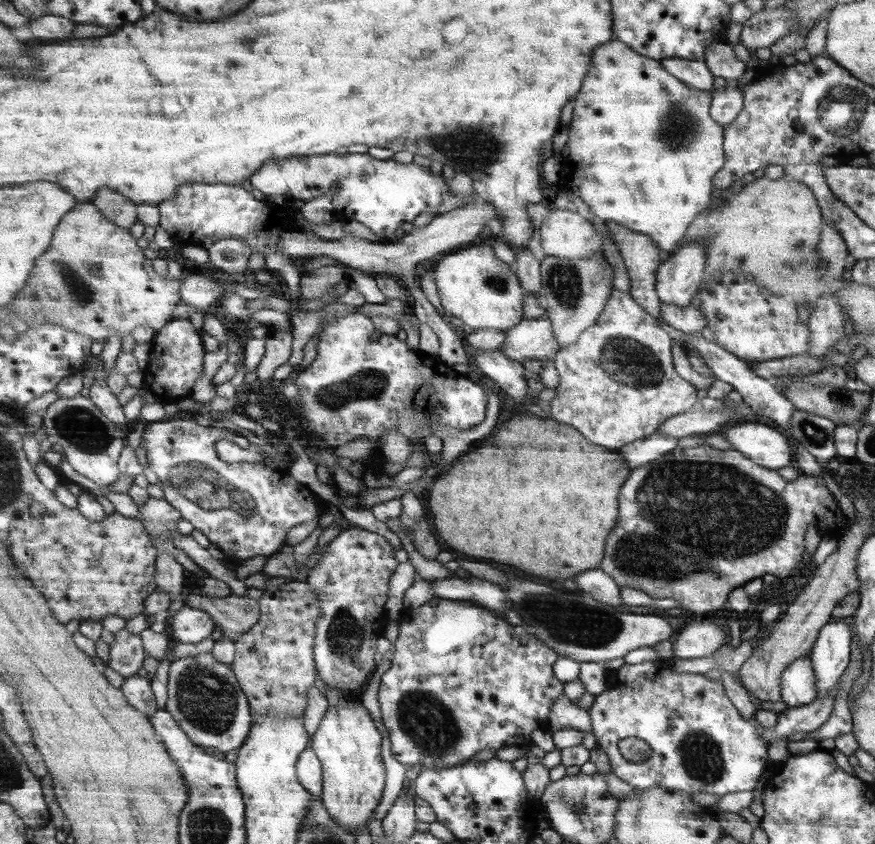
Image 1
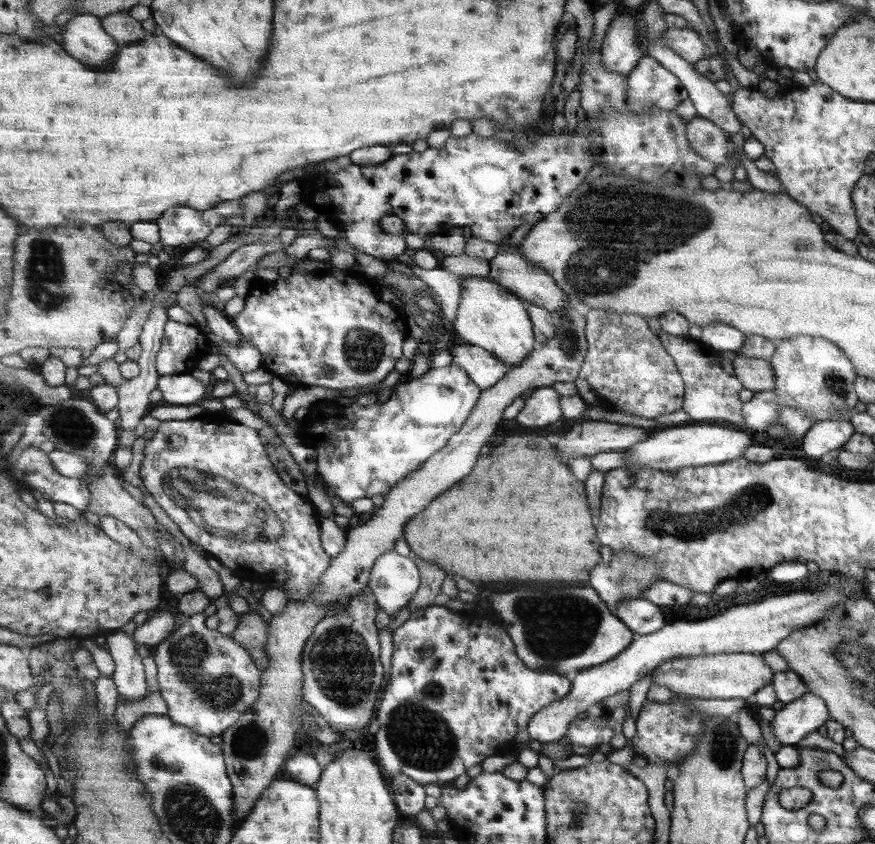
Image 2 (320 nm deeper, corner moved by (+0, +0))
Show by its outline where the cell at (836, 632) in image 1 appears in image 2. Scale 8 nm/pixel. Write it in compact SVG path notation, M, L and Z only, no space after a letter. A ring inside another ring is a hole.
M807 691L775 711L768 725L781 746L794 747L806 734L817 731L827 719L826 704Z

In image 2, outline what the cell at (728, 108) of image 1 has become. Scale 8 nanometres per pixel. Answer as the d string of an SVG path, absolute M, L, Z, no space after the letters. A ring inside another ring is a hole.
M695 116L685 125L684 135L687 144L699 156L717 166L726 164L730 147L716 124Z

